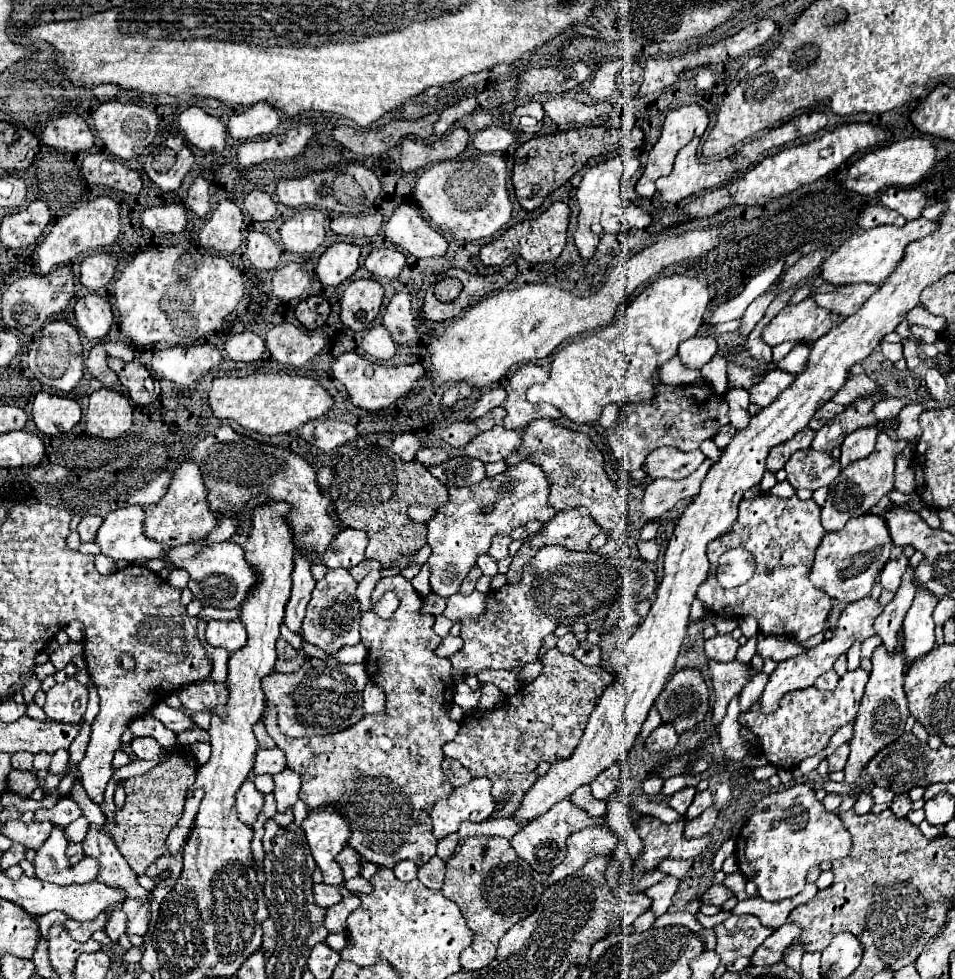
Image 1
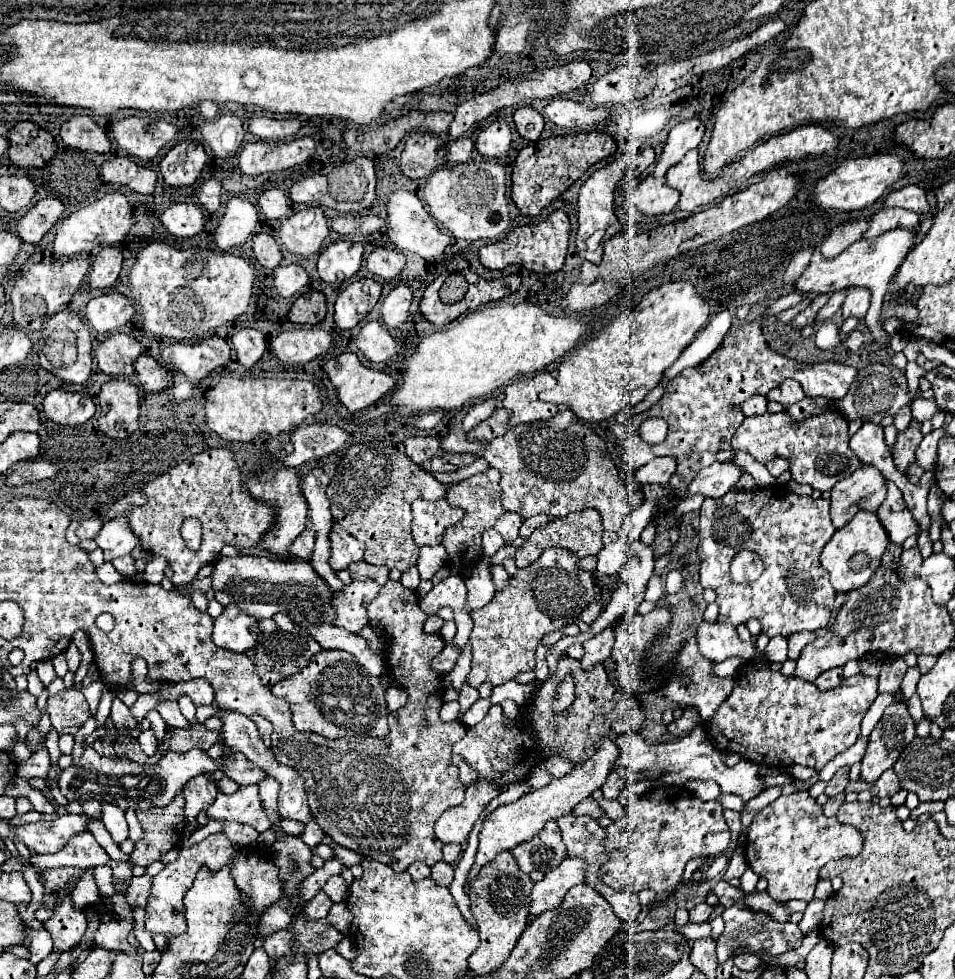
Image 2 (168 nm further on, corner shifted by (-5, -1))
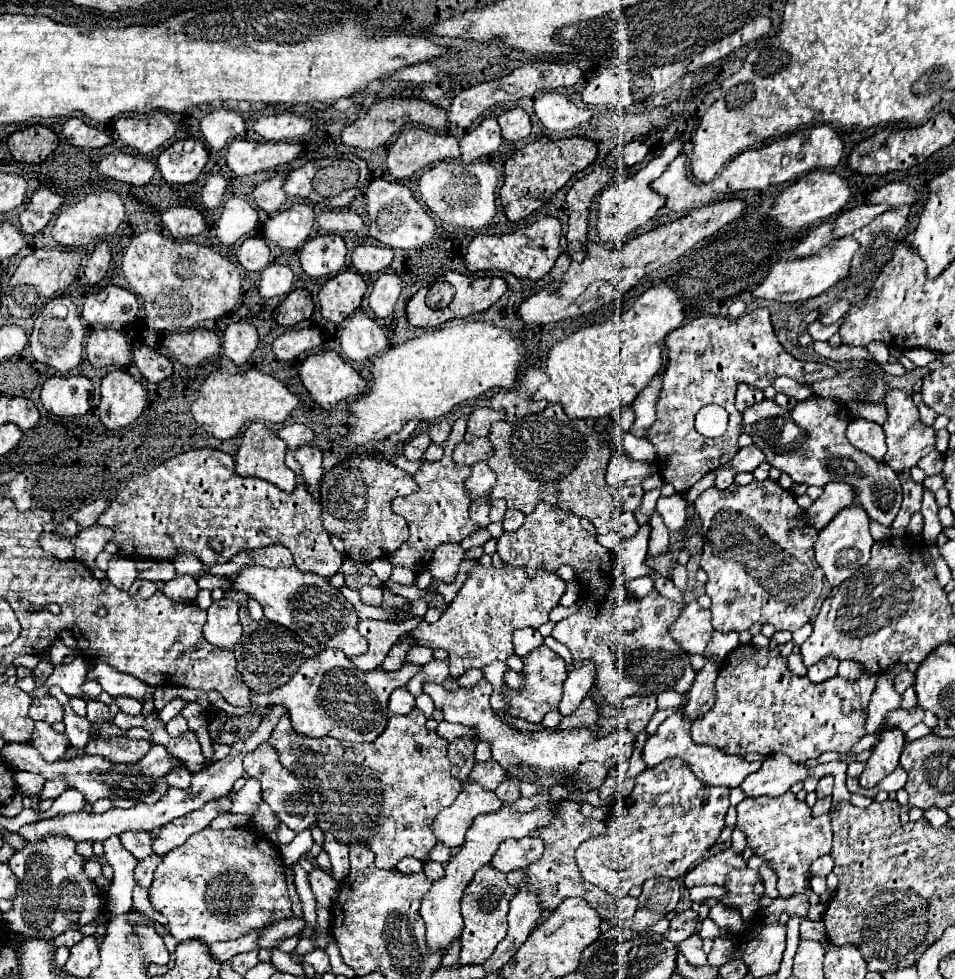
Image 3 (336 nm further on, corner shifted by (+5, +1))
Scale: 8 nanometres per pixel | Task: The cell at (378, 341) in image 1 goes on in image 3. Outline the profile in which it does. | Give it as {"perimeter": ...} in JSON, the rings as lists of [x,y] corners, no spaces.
{"perimeter":[[[354,313],[346,319],[340,333],[340,349],[352,361],[362,361],[386,349],[388,339],[382,327],[366,313]]]}

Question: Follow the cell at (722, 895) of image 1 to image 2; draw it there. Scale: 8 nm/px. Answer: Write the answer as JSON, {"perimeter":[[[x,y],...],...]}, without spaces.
{"perimeter":[[[700,903],[700,905],[696,905],[696,907],[690,911],[690,921],[694,921],[694,923],[702,923],[702,921],[708,919],[708,915],[710,915],[712,911],[714,911],[712,905],[708,905],[708,903]]]}

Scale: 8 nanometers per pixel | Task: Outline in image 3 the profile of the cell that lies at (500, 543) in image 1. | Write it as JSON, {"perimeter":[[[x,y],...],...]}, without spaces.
{"perimeter":[[[494,499],[490,507],[490,521],[502,521],[506,513],[506,501],[504,499]]]}

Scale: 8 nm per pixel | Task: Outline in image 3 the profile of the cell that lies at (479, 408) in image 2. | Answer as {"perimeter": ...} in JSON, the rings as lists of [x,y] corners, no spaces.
{"perimeter":[[[460,417],[454,427],[450,437],[444,443],[444,457],[440,461],[428,463],[422,461],[420,471],[416,471],[412,477],[418,483],[418,491],[414,491],[408,497],[396,497],[392,499],[392,511],[398,513],[400,517],[406,519],[408,529],[410,529],[410,537],[408,541],[396,549],[392,555],[388,555],[388,561],[396,567],[406,567],[412,573],[420,573],[426,569],[428,561],[432,559],[434,551],[438,545],[442,543],[460,543],[464,537],[468,537],[470,533],[474,533],[476,529],[480,529],[478,523],[474,523],[470,519],[470,495],[466,491],[466,479],[472,473],[472,469],[468,465],[458,465],[452,459],[452,451],[458,443],[464,441],[464,433],[466,433],[466,417]]]}

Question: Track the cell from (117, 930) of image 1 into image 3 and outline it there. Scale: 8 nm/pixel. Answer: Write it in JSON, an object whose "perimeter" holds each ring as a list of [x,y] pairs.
{"perimeter":[[[150,855],[150,857],[142,859],[142,861],[138,861],[138,865],[134,869],[134,875],[136,875],[136,883],[140,887],[150,889],[152,879],[154,879],[154,869],[158,867],[160,861],[162,861],[162,857],[158,857],[158,855]]]}

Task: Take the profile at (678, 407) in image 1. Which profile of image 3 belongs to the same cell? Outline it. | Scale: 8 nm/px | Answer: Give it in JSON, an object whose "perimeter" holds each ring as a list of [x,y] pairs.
{"perimeter":[[[754,309],[740,319],[726,319],[720,315],[696,317],[666,335],[666,351],[668,365],[664,371],[660,397],[656,401],[658,419],[648,429],[648,441],[652,441],[656,447],[660,475],[666,483],[674,485],[676,493],[686,493],[708,471],[730,463],[740,451],[740,421],[730,421],[728,431],[718,439],[702,437],[694,429],[694,417],[704,405],[722,405],[730,413],[730,419],[740,419],[740,411],[734,407],[734,397],[740,383],[766,389],[780,375],[810,385],[836,375],[836,371],[826,363],[794,359],[780,345],[768,309]]]}

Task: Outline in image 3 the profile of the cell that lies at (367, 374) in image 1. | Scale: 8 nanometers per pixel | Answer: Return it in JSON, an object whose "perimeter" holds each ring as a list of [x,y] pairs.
{"perimeter":[[[336,351],[306,357],[298,367],[298,375],[322,409],[332,409],[336,403],[366,391],[364,379]]]}

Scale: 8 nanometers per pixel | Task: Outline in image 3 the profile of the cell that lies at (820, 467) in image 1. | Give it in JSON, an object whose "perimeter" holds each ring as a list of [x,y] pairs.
{"perimeter":[[[810,397],[796,403],[792,411],[764,399],[744,411],[744,433],[752,435],[754,445],[764,451],[772,467],[788,473],[794,483],[818,487],[824,487],[830,481],[848,483],[856,491],[856,503],[866,509],[868,517],[890,527],[902,505],[900,479],[886,463],[870,459],[870,455],[848,443],[844,435],[848,423],[848,407],[824,397]]]}

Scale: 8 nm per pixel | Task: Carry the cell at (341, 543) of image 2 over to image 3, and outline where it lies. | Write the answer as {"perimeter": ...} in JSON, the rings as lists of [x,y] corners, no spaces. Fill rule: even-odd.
{"perimeter":[[[190,449],[182,455],[164,461],[162,465],[150,469],[144,475],[136,475],[106,507],[106,515],[102,513],[98,517],[98,525],[110,527],[114,531],[110,541],[116,543],[120,553],[130,559],[172,561],[174,555],[182,551],[192,551],[200,557],[204,565],[212,565],[212,563],[228,563],[240,551],[280,543],[288,547],[294,557],[294,565],[302,573],[332,577],[338,573],[342,565],[340,553],[334,549],[334,545],[330,543],[330,535],[322,527],[320,503],[306,489],[304,483],[298,483],[292,493],[286,493],[264,479],[242,477],[234,471],[234,457],[218,449]],[[210,539],[220,539],[224,543],[224,551],[214,553],[208,547]]]}

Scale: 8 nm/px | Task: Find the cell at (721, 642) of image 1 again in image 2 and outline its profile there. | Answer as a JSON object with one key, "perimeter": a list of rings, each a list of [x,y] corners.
{"perimeter":[[[702,621],[698,625],[698,635],[696,635],[698,647],[704,653],[706,659],[710,661],[726,661],[734,655],[748,659],[750,655],[756,653],[754,641],[742,641],[736,633],[736,627],[724,625],[724,623],[708,623]]]}

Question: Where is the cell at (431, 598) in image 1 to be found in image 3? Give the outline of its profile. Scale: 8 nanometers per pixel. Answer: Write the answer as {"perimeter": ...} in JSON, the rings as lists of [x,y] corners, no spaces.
{"perimeter":[[[406,634],[393,645],[381,668],[386,672],[401,668],[406,662],[406,656],[411,647],[412,637],[410,637],[410,634]]]}

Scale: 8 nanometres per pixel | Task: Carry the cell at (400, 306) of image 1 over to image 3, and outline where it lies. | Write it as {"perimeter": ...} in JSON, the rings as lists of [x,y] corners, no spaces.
{"perimeter":[[[384,273],[380,275],[374,283],[372,283],[372,293],[368,297],[370,309],[374,311],[376,317],[384,319],[388,315],[392,315],[392,309],[398,301],[402,287],[400,287],[400,279],[392,273]]]}

